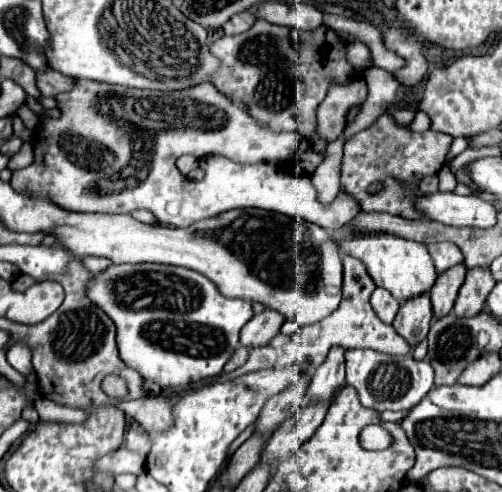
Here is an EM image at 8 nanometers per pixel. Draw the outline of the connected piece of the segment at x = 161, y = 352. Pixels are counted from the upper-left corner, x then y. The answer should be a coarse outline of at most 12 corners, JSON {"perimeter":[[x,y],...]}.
{"perimeter":[[111,265],[89,299],[159,387],[221,375],[253,317],[205,275]]}

